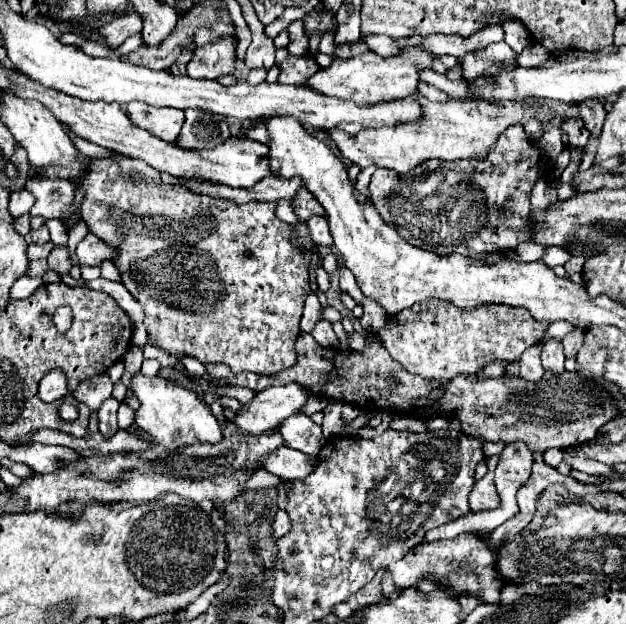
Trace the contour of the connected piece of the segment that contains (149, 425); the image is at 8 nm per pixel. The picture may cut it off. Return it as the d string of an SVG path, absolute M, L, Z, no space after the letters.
M142 374L132 378L134 394L140 402L136 410L136 424L144 428L150 436L154 436L156 444L162 448L174 450L190 444L218 444L222 442L222 428L218 420L212 416L210 408L198 398L198 394L190 388L178 386L164 378L146 378Z

